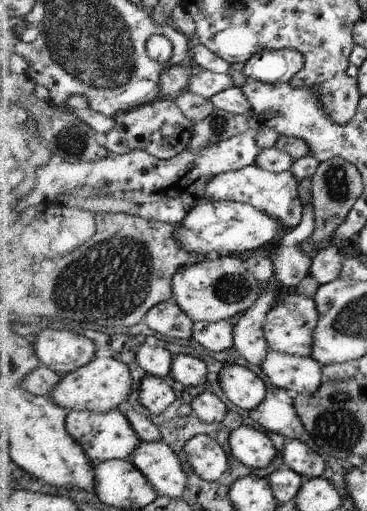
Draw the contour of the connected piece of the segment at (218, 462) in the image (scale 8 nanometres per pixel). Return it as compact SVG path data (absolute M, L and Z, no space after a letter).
M210 435L193 438L186 447L193 469L205 480L218 482L231 469L231 456Z

